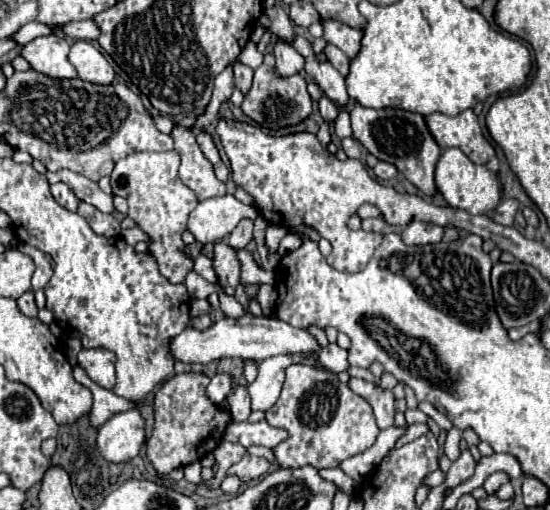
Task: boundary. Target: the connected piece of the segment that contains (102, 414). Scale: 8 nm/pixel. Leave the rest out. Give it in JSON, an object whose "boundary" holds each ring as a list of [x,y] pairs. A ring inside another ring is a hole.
{"boundary":[[[74,365],[72,367],[72,373],[74,373],[74,379],[78,383],[82,383],[84,387],[88,387],[92,391],[92,397],[94,397],[94,405],[92,405],[92,411],[90,411],[90,425],[94,429],[102,427],[112,415],[120,413],[120,411],[128,411],[134,407],[132,401],[124,399],[124,397],[118,397],[114,391],[110,389],[104,389],[104,387],[98,387],[92,379],[88,379],[88,375],[82,371],[82,367]]]}

